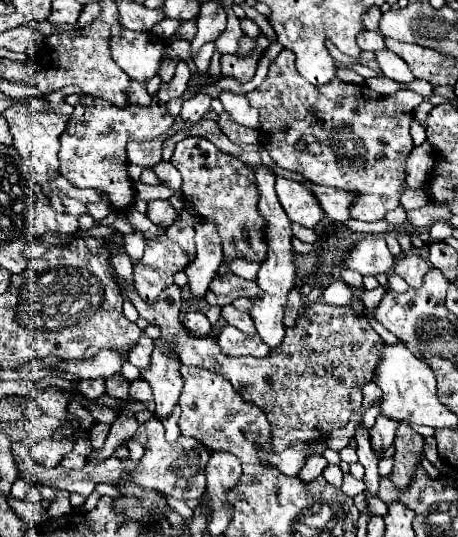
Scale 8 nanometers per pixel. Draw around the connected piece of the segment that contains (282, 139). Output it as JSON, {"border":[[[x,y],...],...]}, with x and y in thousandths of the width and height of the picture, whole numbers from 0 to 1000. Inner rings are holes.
{"border":[[[618,91],[609,106],[592,114],[579,151],[539,181],[552,184],[552,199],[566,207],[570,222],[570,266],[592,289],[592,296],[631,318],[679,333],[705,348],[740,348],[775,363],[766,378],[766,408],[784,412],[828,412],[849,389],[871,382],[876,341],[884,337],[884,292],[902,277],[895,231],[902,203],[926,188],[926,182],[900,168],[873,168],[858,177],[832,177],[801,158],[753,155],[727,147],[710,158],[670,155],[644,128],[640,95]]]}

